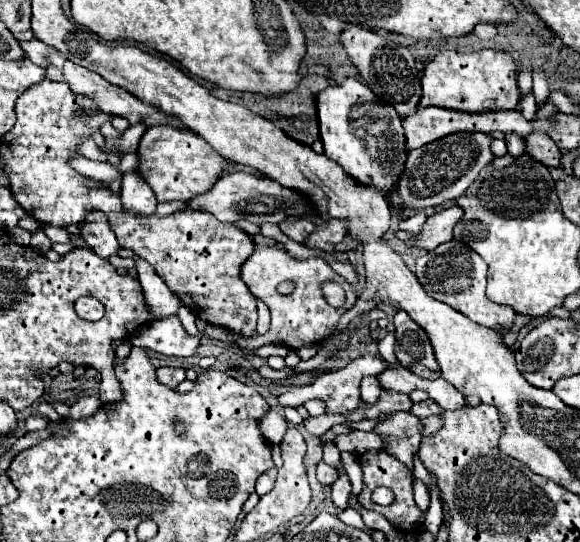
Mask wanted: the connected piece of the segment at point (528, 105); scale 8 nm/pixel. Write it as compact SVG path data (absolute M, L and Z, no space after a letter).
M522 94L520 96L520 108L522 108L522 116L526 116L526 120L534 120L534 112L536 112L534 94Z

